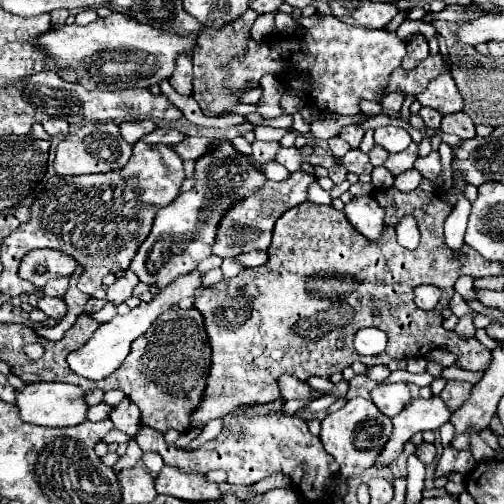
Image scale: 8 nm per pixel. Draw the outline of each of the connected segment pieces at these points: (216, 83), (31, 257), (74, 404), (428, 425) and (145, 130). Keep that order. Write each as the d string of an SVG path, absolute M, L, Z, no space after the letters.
M246 9L236 21L220 27L220 29L214 29L214 27L204 27L200 37L198 37L198 45L196 45L196 53L192 55L192 61L194 61L194 93L192 97L198 101L200 109L204 115L218 115L220 111L224 109L230 109L234 105L238 105L238 97L242 93L236 93L236 95L228 95L224 93L224 61L236 57L236 53L244 53L244 45L248 43L248 31L252 27L252 21L256 19L256 11L252 9Z
M54 249L30 251L24 255L18 267L18 275L30 281L36 289L44 287L48 279L54 277L70 277L76 269L76 261L64 253L56 253Z
M26 383L24 389L16 391L16 407L20 419L32 425L44 427L70 427L86 421L88 405L84 401L84 391L78 385L68 383Z
M432 395L430 399L412 399L394 419L394 433L380 453L376 465L390 465L400 453L404 443L418 431L436 431L450 419L450 409L446 403Z
M144 119L144 121L128 121L128 123L120 123L120 135L124 137L126 143L134 145L136 141L140 141L144 135L152 133L156 129L154 121Z

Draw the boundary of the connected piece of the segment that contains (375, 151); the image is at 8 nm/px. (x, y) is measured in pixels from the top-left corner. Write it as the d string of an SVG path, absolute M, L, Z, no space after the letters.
M374 145L374 147L370 149L368 157L370 157L370 163L372 163L374 167L378 167L378 165L382 165L382 163L386 161L386 157L388 157L388 151L386 151L384 147L380 147L380 145Z

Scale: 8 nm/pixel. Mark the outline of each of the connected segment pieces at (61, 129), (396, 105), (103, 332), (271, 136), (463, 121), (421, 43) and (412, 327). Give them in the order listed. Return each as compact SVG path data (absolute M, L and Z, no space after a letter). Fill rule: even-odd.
M46 119L46 121L42 121L42 127L46 129L48 135L60 135L60 137L64 137L68 133L70 125L66 121L60 121L60 119Z
M394 91L394 93L388 93L388 97L384 97L384 101L382 101L382 105L386 107L386 109L392 109L392 111L400 111L400 107L402 107L402 103L404 103L404 91Z
M196 269L184 277L176 277L176 281L172 281L168 287L160 289L152 301L148 303L140 303L136 309L132 309L128 315L116 315L114 319L110 319L108 323L98 325L97 330L93 333L88 343L84 347L80 347L78 351L72 351L68 355L68 365L70 369L86 379L104 379L108 377L112 371L116 371L120 367L120 363L124 361L124 357L130 353L130 343L144 335L146 329L156 321L156 317L160 317L166 309L170 309L172 305L178 305L180 299L184 297L194 297L196 291L202 287L202 273Z
M254 125L255 138L262 141L279 141L280 134L293 131L291 128L273 128L265 125Z
M462 111L460 113L452 113L452 115L444 115L440 129L444 133L458 135L460 139L472 139L476 135L472 119L466 113L462 113Z
M414 35L414 39L406 45L406 49L408 49L408 55L402 59L402 65L406 71L414 69L420 61L424 61L430 55L428 41L422 35Z
M394 187L390 189L374 189L374 199L386 211L384 217L384 231L378 239L370 241L360 235L350 221L346 219L344 211L336 211L328 205L314 205L310 201L292 207L286 211L274 225L272 243L270 243L270 259L262 267L242 269L234 279L220 281L216 285L204 287L200 297L194 299L194 309L198 309L204 317L204 327L208 333L208 343L212 347L212 363L206 381L206 389L202 395L200 405L190 415L192 429L204 429L208 421L216 417L224 417L232 413L240 405L250 403L268 403L278 399L278 377L288 373L306 381L312 375L330 379L330 375L344 371L356 359L364 365L388 365L392 359L410 359L418 355L426 355L432 349L446 347L450 353L456 353L456 365L468 371L484 371L490 365L492 351L486 349L482 343L464 343L454 331L446 331L442 327L440 311L448 307L448 301L454 293L454 283L460 275L472 277L488 277L488 275L502 275L500 265L496 261L484 261L474 249L466 245L460 251L448 249L444 243L444 219L450 215L452 207L444 201L444 195L438 191L426 193L422 189L414 189L410 193L402 193ZM412 215L418 221L420 231L420 245L410 251L400 247L396 241L396 223L400 217ZM418 285L434 285L442 291L438 305L432 311L418 309L414 303L414 287ZM378 309L380 315L372 315ZM362 327L378 327L388 335L388 345L382 353L364 357L358 355L354 349L354 335ZM336 339L344 339L346 347L336 349Z

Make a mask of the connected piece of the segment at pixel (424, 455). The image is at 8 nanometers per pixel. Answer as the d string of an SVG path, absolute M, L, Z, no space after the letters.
M422 441L418 447L416 447L416 457L422 461L422 463L432 463L434 457L436 457L436 447L432 443L426 443Z

